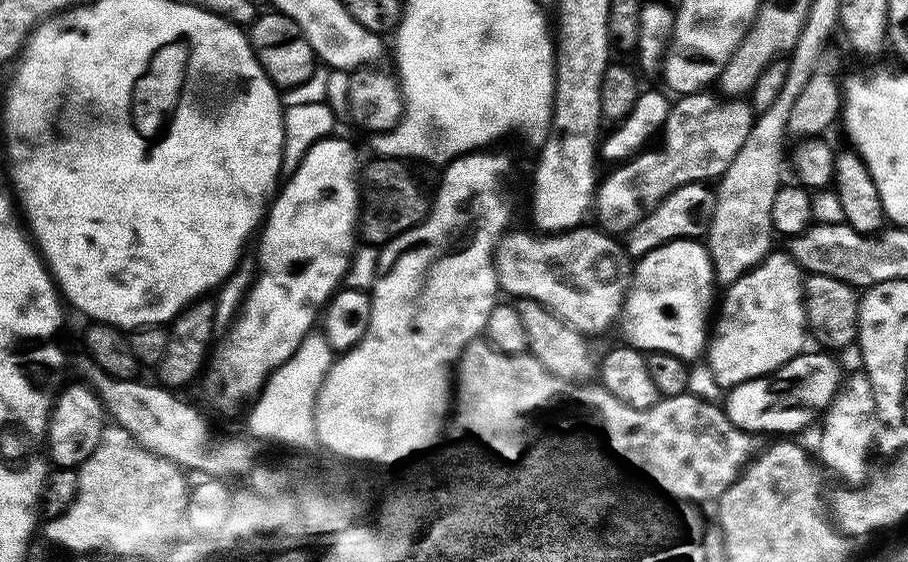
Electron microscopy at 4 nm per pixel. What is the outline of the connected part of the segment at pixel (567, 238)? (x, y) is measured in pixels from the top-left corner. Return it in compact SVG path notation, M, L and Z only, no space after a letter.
M577 226L569 228L566 232L557 232L555 234L535 234L531 236L528 232L512 232L513 230L505 231L501 236L500 241L496 244L496 253L492 256L492 265L496 268L496 283L501 289L504 288L509 292L509 297L525 298L528 300L536 300L543 304L545 308L550 309L555 316L560 316L564 319L571 328L576 328L579 332L585 334L593 334L592 332L604 332L608 327L615 325L619 321L621 311L624 307L624 297L630 287L630 257L626 251L625 245L620 244L615 235L609 234L599 227L591 226L592 228L584 228L585 226Z

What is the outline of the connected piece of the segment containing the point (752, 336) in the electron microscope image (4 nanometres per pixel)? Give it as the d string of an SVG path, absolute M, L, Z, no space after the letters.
M787 254L765 256L749 272L742 273L727 285L725 292L728 293L725 294L724 305L720 308L720 321L717 324L715 321L706 345L706 361L708 360L708 368L712 371L713 378L721 384L721 389L727 390L747 380L766 376L774 369L781 368L790 358L799 356L805 347L806 321L802 269Z

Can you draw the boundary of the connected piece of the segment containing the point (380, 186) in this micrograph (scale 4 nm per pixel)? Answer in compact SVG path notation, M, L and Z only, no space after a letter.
M372 158L362 168L362 203L358 221L361 241L383 246L406 229L420 224L427 216L430 196L424 193L420 180L400 158Z

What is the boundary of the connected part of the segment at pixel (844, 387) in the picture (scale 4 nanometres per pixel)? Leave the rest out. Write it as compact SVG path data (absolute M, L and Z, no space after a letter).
M856 370L849 380L847 377L841 383L836 396L822 413L823 420L824 425L820 428L819 463L837 472L842 479L849 480L849 485L859 485L869 475L868 451L872 448L872 439L878 436L874 390L870 386L870 378L863 370Z

